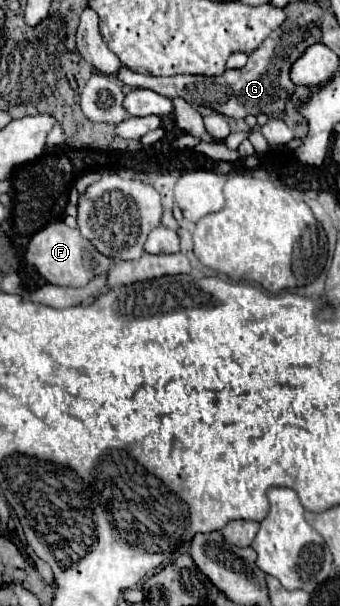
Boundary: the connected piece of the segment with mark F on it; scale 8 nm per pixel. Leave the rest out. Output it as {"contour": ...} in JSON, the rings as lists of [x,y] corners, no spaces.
{"contour":[[[64,221],[48,223],[30,237],[28,247],[24,251],[24,261],[26,265],[34,267],[48,283],[62,287],[84,287],[90,279],[94,279],[96,273],[106,275],[114,265],[114,259],[102,255],[88,239],[80,235],[78,229],[68,227]]]}

